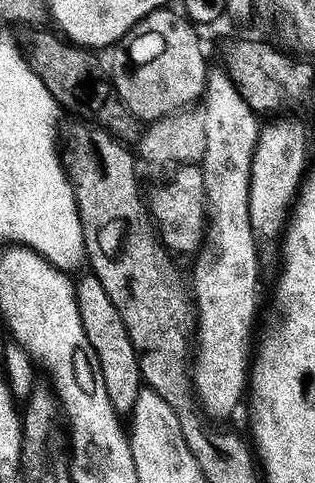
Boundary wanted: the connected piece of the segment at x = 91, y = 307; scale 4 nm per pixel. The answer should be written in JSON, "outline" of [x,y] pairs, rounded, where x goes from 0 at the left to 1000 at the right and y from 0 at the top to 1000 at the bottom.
{"outline":[[[298,567],[270,569],[270,578],[260,582],[254,578],[238,592],[273,694],[308,731],[311,756],[321,760],[324,787],[337,797],[349,839],[375,861],[406,863],[416,861],[429,832],[451,816],[444,749],[413,706],[413,689],[400,689],[400,673],[387,673],[387,656],[375,656],[375,640],[362,640],[362,623],[349,623],[349,615],[337,615],[337,598],[324,598],[324,582]]]}

